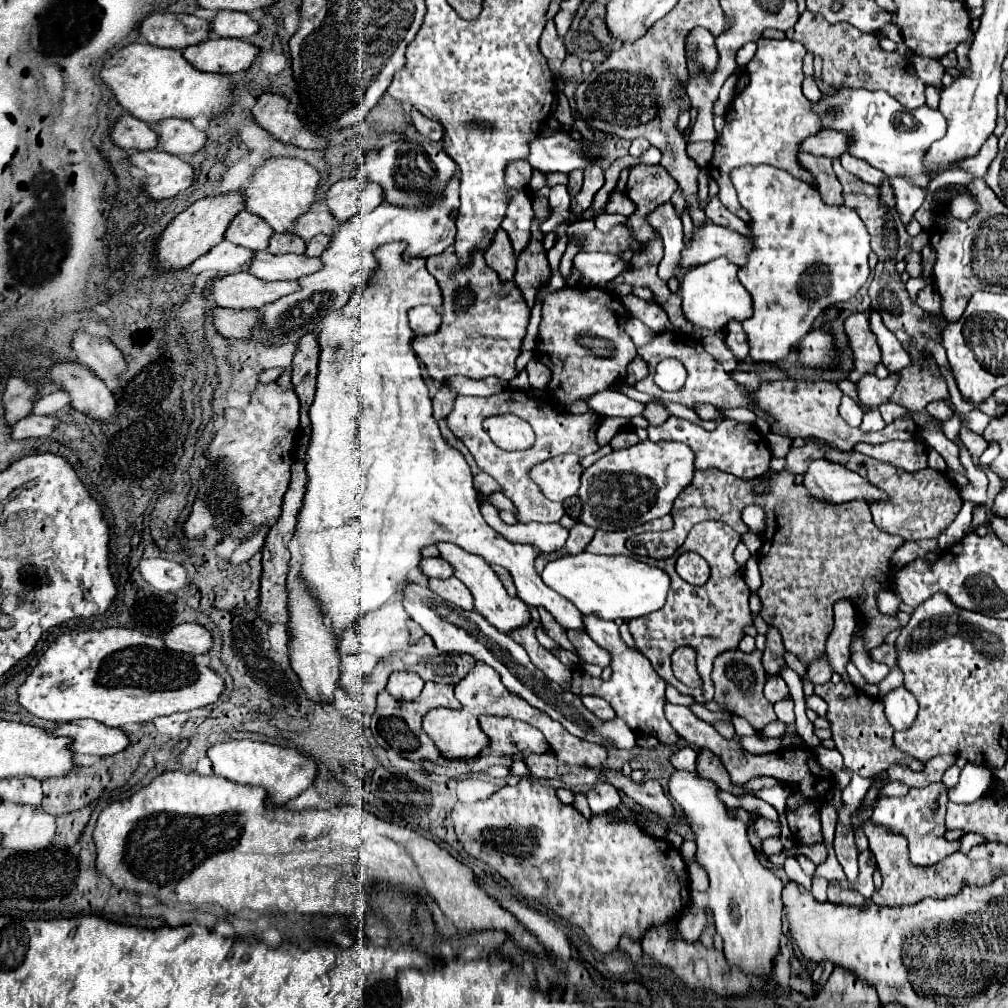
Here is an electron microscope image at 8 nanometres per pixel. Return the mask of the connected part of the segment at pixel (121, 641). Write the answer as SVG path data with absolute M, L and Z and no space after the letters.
M131 628L69 630L57 636L43 650L43 654L37 660L37 666L17 688L17 700L29 714L53 722L91 718L111 728L123 724L151 722L157 716L167 716L173 712L191 712L195 708L219 700L223 680L213 670L209 670L207 664L209 658L205 656L173 654L173 650L167 650L157 636L145 636Z

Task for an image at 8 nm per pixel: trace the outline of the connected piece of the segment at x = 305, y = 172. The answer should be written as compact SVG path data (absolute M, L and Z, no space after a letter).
M271 156L261 162L251 174L251 180L239 188L241 196L245 198L245 210L251 214L261 216L275 232L287 232L293 228L295 218L301 212L307 212L309 206L315 202L319 174L313 166L297 158L283 158Z

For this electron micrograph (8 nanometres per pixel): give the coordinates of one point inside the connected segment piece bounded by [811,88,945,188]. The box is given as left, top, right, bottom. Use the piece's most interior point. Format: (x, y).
(879, 130)

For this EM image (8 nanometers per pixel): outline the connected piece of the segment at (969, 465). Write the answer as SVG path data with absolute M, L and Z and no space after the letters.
M959 446L959 449L961 464L965 466L965 470L967 470L965 476L969 480L969 484L965 488L961 488L961 496L969 498L973 504L983 504L983 502L987 502L987 476L979 468L975 468L975 464L971 460L971 454L967 452L965 446Z

